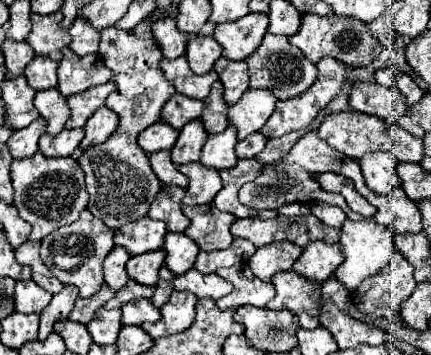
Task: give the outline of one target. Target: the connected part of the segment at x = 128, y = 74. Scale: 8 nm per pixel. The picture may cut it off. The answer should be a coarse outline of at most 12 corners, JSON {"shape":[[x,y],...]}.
{"shape":[[106,27],[120,123],[86,149],[88,211],[116,231],[160,181],[136,143],[176,89],[156,41]]}

